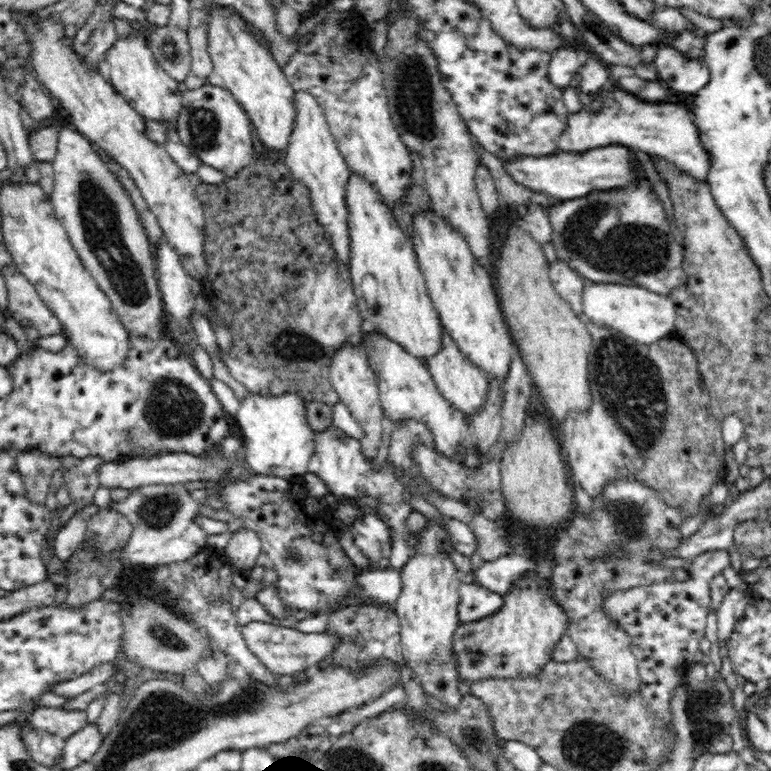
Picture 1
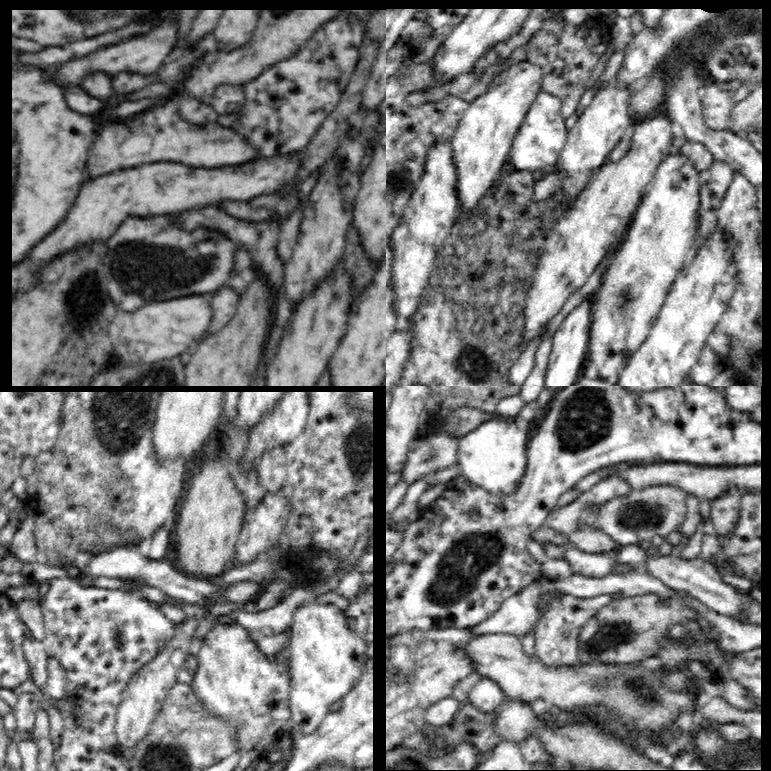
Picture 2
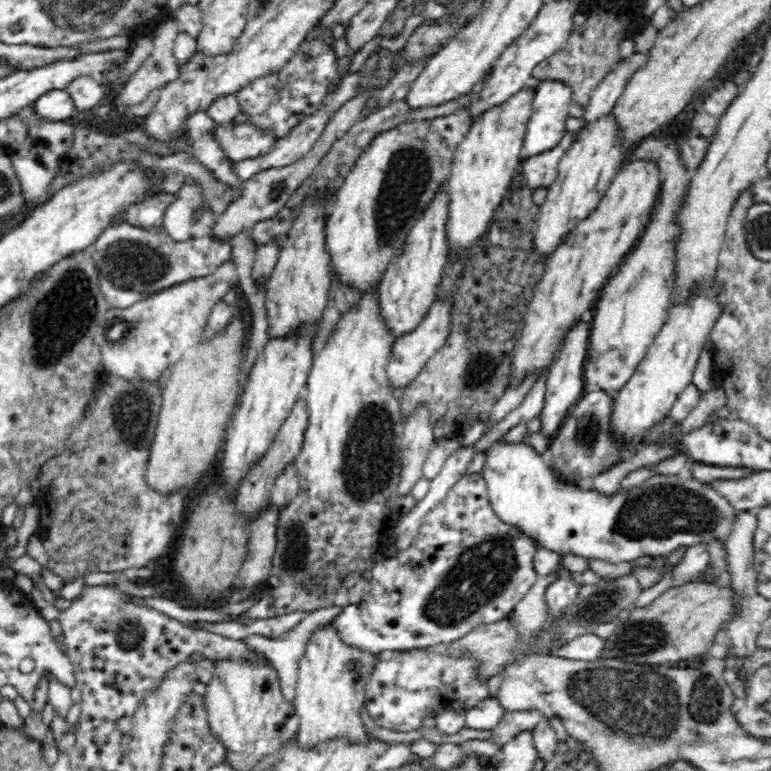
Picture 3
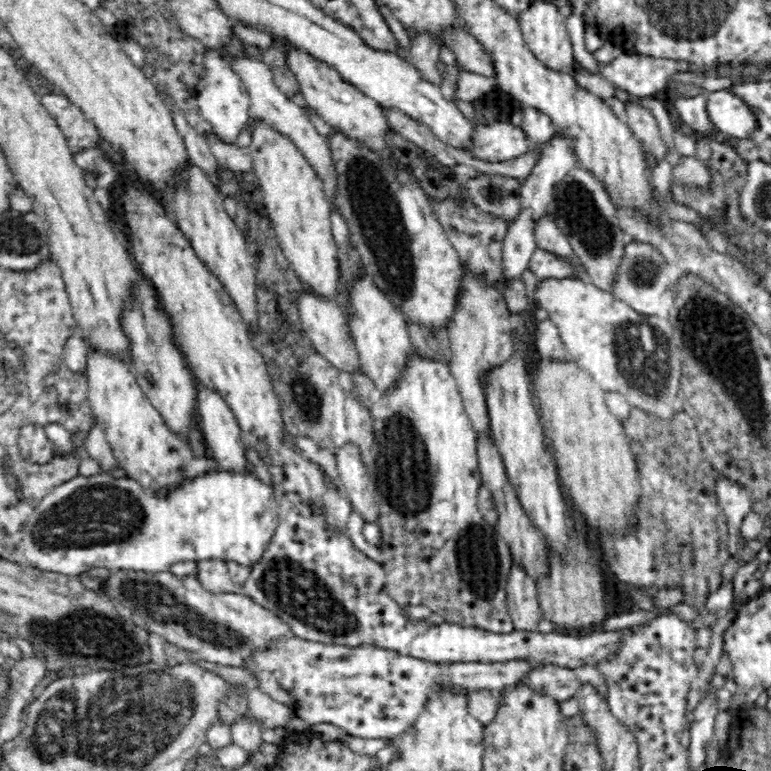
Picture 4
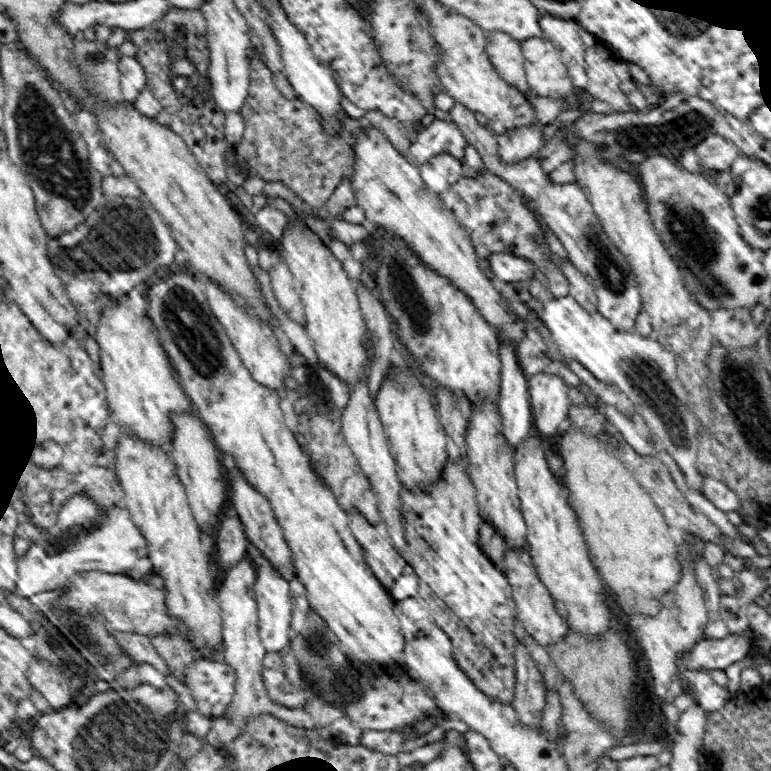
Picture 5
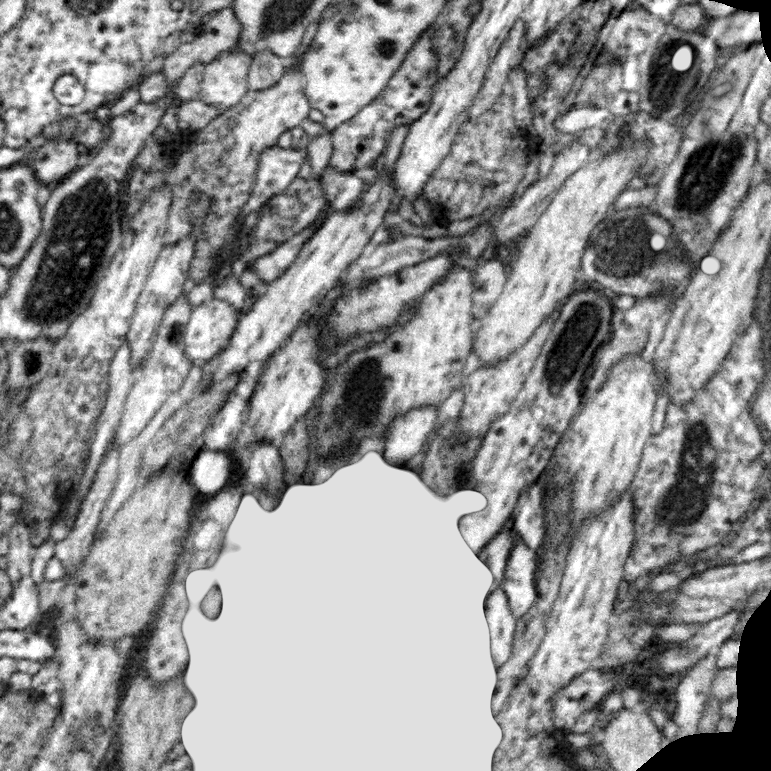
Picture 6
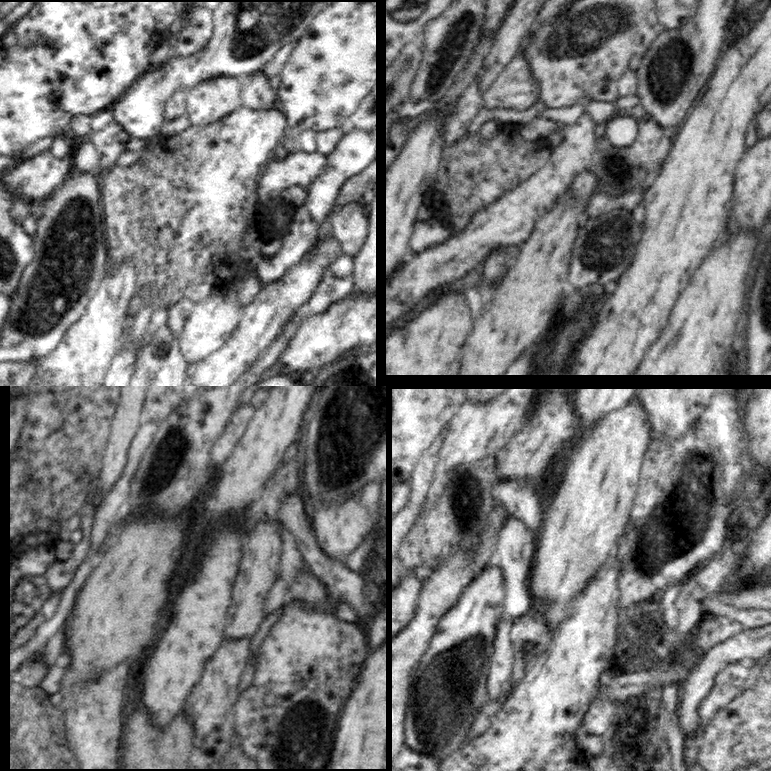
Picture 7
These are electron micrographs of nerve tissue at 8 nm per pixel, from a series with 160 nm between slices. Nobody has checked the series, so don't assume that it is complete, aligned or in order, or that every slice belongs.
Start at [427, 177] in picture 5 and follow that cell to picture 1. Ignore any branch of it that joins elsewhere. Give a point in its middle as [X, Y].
[665, 131]

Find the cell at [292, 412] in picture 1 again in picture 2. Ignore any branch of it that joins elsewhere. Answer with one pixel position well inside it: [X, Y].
[492, 457]

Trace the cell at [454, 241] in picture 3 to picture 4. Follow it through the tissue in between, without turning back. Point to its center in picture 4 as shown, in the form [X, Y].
[295, 199]

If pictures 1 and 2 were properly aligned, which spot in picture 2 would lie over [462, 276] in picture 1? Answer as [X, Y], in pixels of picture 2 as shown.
[320, 286]

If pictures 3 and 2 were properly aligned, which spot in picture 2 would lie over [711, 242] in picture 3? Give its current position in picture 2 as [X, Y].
[701, 250]

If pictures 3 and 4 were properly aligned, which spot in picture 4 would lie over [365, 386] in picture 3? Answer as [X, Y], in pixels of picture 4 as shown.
[405, 386]

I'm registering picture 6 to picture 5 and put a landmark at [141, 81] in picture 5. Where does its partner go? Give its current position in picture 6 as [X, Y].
[629, 81]

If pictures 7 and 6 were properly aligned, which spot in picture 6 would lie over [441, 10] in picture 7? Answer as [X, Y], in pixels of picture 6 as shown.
[441, 21]

